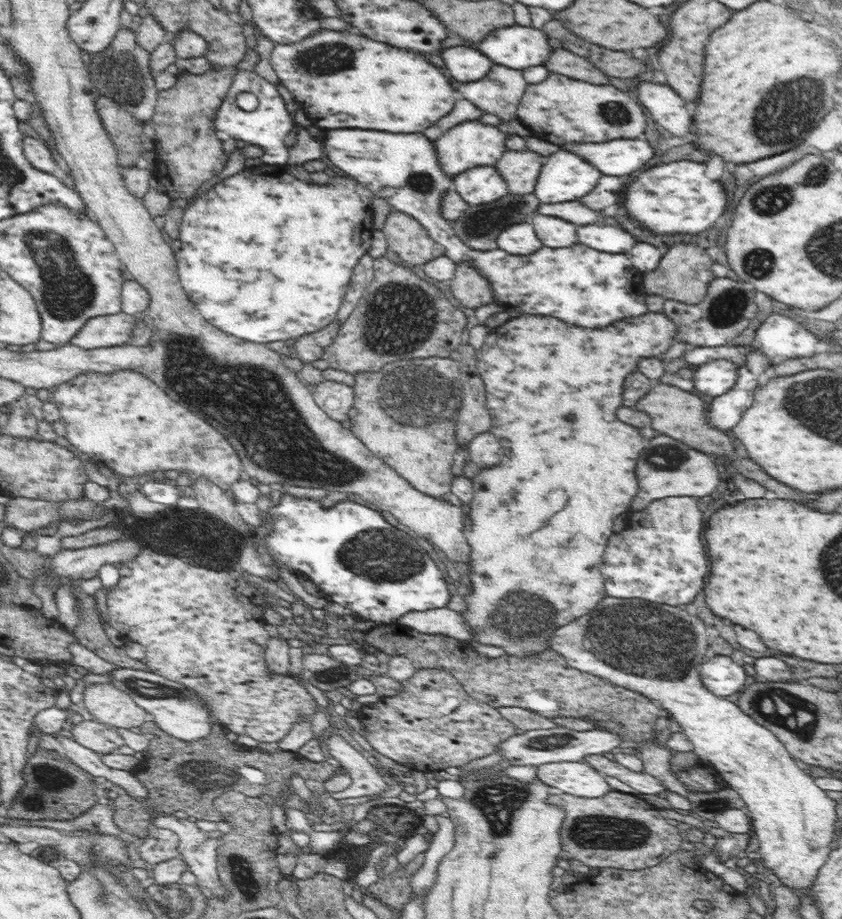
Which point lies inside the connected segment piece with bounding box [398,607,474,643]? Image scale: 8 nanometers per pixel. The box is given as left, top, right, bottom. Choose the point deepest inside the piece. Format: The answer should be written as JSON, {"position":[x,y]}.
{"position":[443,621]}

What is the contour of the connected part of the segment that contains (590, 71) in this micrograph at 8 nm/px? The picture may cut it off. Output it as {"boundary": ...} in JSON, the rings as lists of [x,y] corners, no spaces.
{"boundary":[[[554,50],[546,68],[552,73],[564,74],[576,80],[586,80],[592,84],[608,84],[608,77],[598,68],[594,68],[588,60],[568,52],[568,50]]]}

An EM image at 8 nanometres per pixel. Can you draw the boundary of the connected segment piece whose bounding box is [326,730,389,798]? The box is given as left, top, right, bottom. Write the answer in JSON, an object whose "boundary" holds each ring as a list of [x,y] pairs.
{"boundary":[[[333,730],[326,740],[326,748],[332,758],[340,763],[351,776],[352,783],[346,789],[339,791],[340,798],[358,798],[358,796],[376,796],[382,794],[389,785],[387,775],[381,773],[366,757],[362,751],[343,734]]]}

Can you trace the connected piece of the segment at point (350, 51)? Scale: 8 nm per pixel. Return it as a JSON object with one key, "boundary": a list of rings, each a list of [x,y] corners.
{"boundary":[[[320,28],[316,34],[300,40],[300,42],[294,42],[294,44],[275,44],[274,50],[272,50],[270,64],[275,70],[280,82],[290,91],[295,102],[300,102],[300,106],[304,108],[303,111],[305,114],[308,114],[310,118],[316,118],[320,114],[322,118],[318,120],[318,126],[328,128],[328,130],[332,130],[332,128],[362,128],[362,130],[382,130],[382,132],[424,132],[434,122],[438,122],[440,116],[446,116],[454,108],[454,102],[457,101],[452,96],[454,94],[454,88],[448,82],[448,78],[436,66],[428,64],[424,56],[418,56],[418,54],[412,54],[412,52],[404,52],[404,50],[392,48],[388,44],[380,44],[380,42],[374,42],[374,40],[364,38],[360,34],[350,34],[350,32],[346,31],[332,31]]]}

